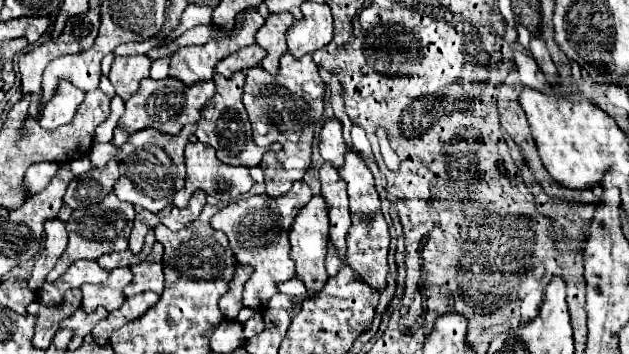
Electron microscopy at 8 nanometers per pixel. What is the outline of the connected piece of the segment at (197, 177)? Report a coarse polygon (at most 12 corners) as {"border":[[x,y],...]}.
{"border":[[188,143],[186,185],[186,207],[196,189],[236,201],[254,185],[248,167],[222,163],[204,143]]}

